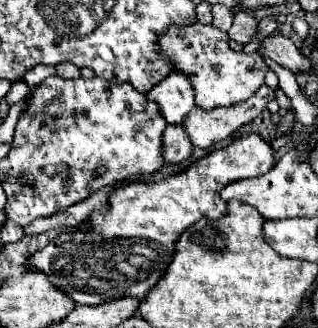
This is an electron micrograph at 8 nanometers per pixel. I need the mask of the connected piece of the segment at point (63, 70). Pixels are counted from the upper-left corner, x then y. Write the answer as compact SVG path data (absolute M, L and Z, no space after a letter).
M59 63L57 65L57 75L65 77L65 79L77 79L77 77L81 77L79 67L75 67L73 63Z

